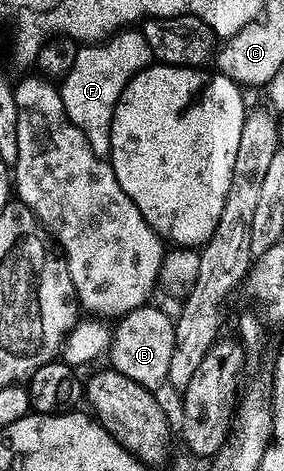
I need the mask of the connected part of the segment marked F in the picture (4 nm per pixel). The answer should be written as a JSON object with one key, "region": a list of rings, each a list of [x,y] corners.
{"region":[[[123,29],[100,43],[79,46],[76,62],[72,64],[72,69],[68,69],[68,73],[61,76],[60,90],[66,115],[72,121],[72,125],[76,125],[76,129],[80,129],[80,133],[84,133],[92,153],[103,157],[109,156],[110,122],[112,113],[116,109],[116,101],[120,101],[120,93],[124,93],[128,81],[132,81],[132,77],[136,77],[136,73],[151,66],[151,63],[152,56],[148,49],[148,41],[144,41],[141,30],[138,29]]]}

